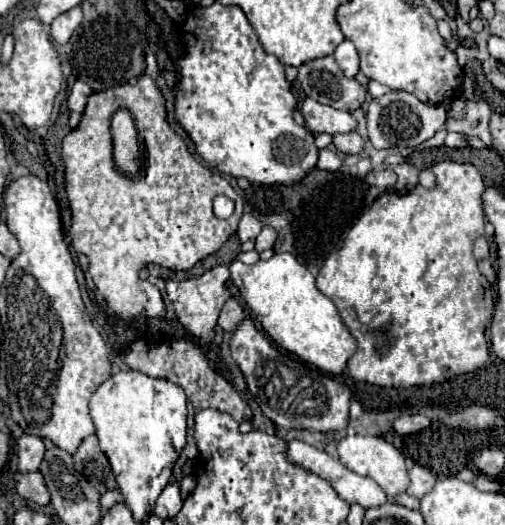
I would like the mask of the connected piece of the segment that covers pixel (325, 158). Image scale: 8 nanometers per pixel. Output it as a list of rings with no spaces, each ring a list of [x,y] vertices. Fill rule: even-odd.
[[[324,148],[320,150],[320,158],[318,158],[318,164],[316,164],[320,170],[340,170],[342,166],[342,158],[332,150],[332,148]]]

